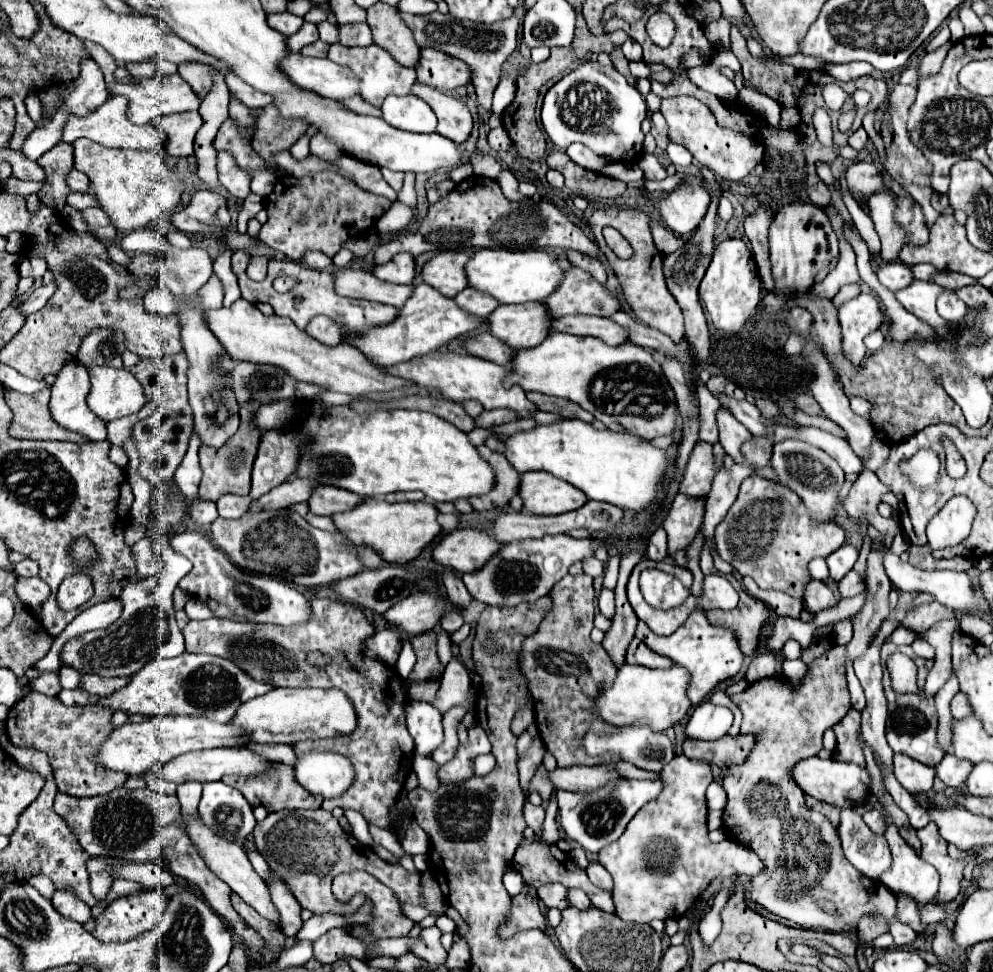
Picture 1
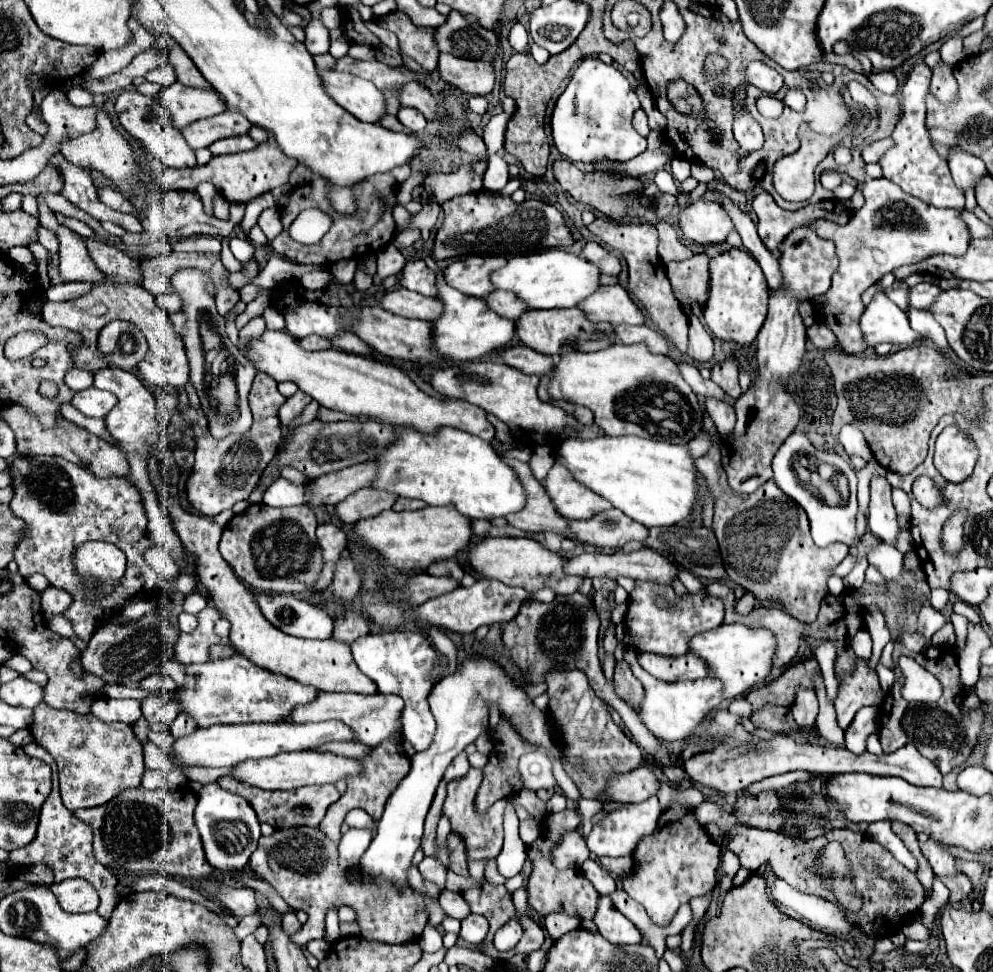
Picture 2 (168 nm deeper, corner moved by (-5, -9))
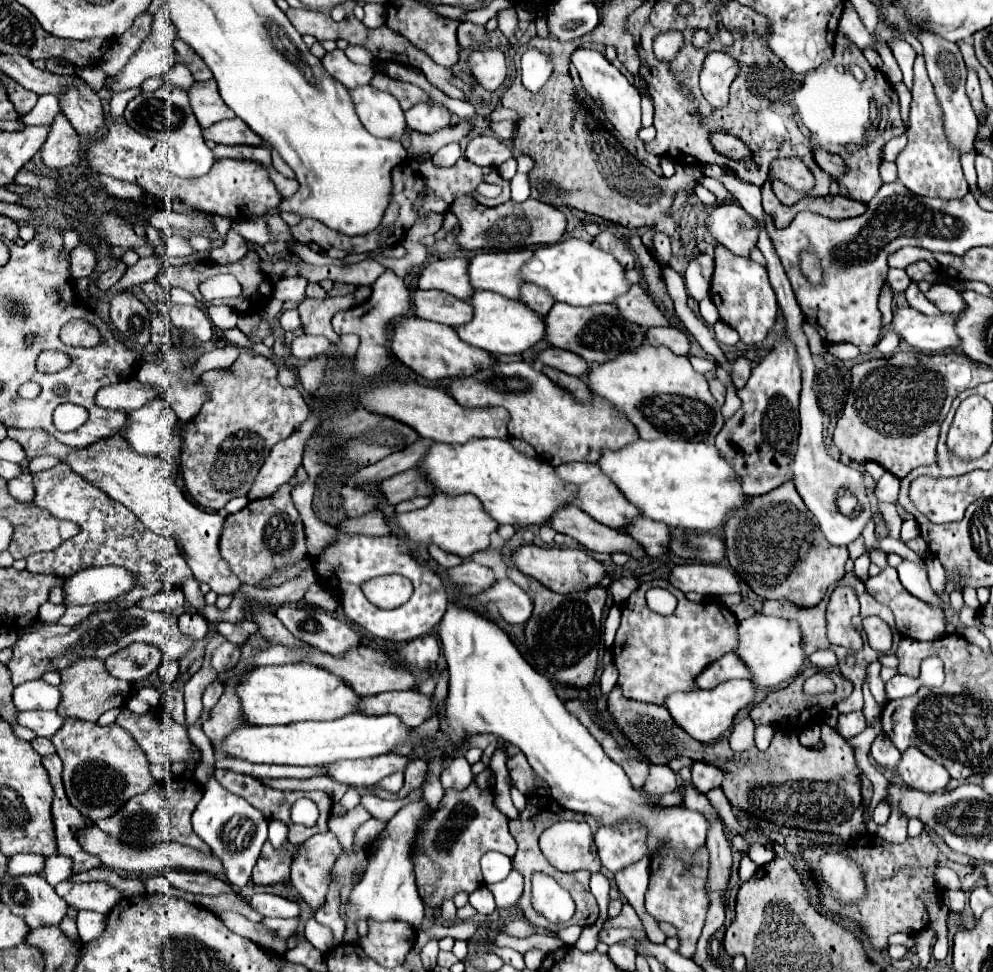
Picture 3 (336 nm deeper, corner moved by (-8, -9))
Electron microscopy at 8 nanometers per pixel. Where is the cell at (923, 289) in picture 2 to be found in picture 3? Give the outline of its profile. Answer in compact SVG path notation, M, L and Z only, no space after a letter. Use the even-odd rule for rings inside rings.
M946 283L932 285L932 289L926 293L926 297L942 311L942 313L962 313L966 309L966 301L962 299L962 293Z

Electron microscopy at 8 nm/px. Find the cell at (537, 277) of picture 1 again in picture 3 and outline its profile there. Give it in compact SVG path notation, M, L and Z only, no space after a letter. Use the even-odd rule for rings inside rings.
M566 239L536 249L532 259L524 265L522 277L538 287L548 289L556 301L584 307L594 303L614 303L632 285L626 279L626 269L612 253L606 253L584 239Z

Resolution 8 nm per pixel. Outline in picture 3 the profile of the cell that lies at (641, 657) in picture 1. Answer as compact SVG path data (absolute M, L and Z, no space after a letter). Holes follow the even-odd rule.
M728 653L710 667L706 667L702 675L696 679L696 685L700 689L714 689L716 685L728 679L750 679L750 669L736 653Z

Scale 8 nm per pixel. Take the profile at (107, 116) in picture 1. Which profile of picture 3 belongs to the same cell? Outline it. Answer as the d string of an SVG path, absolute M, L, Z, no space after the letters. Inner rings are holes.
M166 81L154 93L136 95L128 103L128 107L124 111L124 117L126 117L126 123L132 129L136 129L138 133L142 133L146 137L160 139L160 141L168 141L172 145L174 155L180 157L180 165L172 165L172 173L178 175L178 177L202 177L218 161L216 155L212 153L212 149L204 143L202 127L198 125L198 121L194 117L194 111L190 107L188 91L182 89L182 87L172 85L170 81Z

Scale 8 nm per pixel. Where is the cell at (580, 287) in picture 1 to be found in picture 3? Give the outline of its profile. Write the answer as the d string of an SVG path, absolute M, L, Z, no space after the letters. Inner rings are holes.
M632 285L628 295L622 295L616 301L616 305L620 307L620 313L624 315L624 319L632 323L640 323L646 329L658 327L658 325L670 325L670 319L660 311L652 295L640 285Z

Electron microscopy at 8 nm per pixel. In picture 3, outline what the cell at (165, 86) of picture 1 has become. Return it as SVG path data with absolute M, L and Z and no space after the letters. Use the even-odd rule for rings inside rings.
M214 79L194 83L192 89L188 89L188 93L190 93L190 103L192 103L192 109L194 109L194 115L196 115L202 129L206 129L206 127L210 127L218 121L236 117L228 109L228 105L220 99L218 85L216 85Z

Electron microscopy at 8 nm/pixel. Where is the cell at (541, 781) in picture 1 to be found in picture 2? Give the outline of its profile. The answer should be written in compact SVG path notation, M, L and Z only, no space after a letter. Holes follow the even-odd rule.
M551 671L545 675L547 683L547 695L549 695L549 717L553 721L553 729L559 737L559 745L567 755L577 755L587 759L587 763L593 769L593 777L581 775L581 771L573 769L571 765L565 765L565 773L573 779L573 783L579 787L581 797L591 799L591 791L597 787L601 789L605 781L609 779L609 773L625 773L633 771L643 761L643 751L635 741L625 737L621 727L613 721L607 703L597 697L587 681L587 675L583 671Z

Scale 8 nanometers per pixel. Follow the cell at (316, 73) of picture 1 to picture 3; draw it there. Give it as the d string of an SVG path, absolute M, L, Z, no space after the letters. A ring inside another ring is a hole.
M372 85L350 89L356 105L356 113L362 125L382 139L400 141L406 133L406 119L400 103L386 91L378 91Z

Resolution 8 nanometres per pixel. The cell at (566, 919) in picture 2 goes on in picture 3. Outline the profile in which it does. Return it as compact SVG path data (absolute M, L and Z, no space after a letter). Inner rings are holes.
M570 925L570 927L562 927L562 929L558 931L558 937L570 947L570 945L574 945L574 943L578 941L580 933L582 933L582 927L578 927L578 925Z

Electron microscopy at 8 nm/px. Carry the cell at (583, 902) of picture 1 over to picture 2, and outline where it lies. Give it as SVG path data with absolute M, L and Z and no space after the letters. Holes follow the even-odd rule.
M609 897L599 899L599 909L593 917L593 923L597 925L597 931L611 943L641 943L641 939L645 939L643 931L621 915Z

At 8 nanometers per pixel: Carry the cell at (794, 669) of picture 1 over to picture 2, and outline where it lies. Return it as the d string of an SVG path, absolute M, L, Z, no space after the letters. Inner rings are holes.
M799 687L795 701L791 705L791 713L795 717L795 721L799 725L805 727L813 727L815 725L815 717L817 717L817 697L815 691L811 691L809 687Z

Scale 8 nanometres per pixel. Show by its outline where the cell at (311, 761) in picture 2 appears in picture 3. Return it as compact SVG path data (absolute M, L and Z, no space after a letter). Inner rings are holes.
M388 753L376 759L356 759L356 761L340 761L340 763L324 765L326 767L324 775L330 775L332 779L346 783L346 785L370 787L396 771L404 773L408 763L410 763L408 757Z

